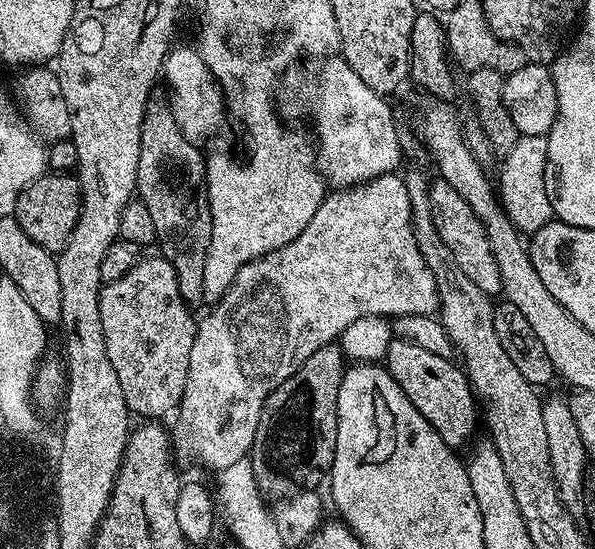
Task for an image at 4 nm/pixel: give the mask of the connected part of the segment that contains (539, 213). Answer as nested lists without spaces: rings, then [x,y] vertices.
[[[537,134],[522,135],[517,140],[517,144],[513,144],[513,148],[502,159],[502,162],[503,172],[499,176],[500,186],[499,184],[497,186],[498,191],[503,192],[502,205],[520,235],[534,236],[546,229],[553,220],[549,190],[545,184],[546,137]]]

